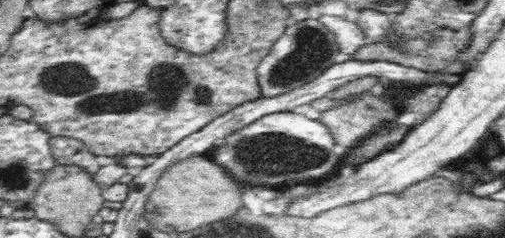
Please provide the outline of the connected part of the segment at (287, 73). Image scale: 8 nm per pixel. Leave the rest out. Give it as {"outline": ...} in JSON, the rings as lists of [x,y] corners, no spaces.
{"outline":[[[291,21],[291,25],[283,31],[279,41],[271,47],[269,55],[257,67],[257,83],[259,83],[259,97],[257,99],[273,99],[295,89],[305,87],[307,83],[315,81],[327,67],[335,63],[351,61],[351,57],[341,55],[335,43],[335,35],[329,31],[327,21]]]}

